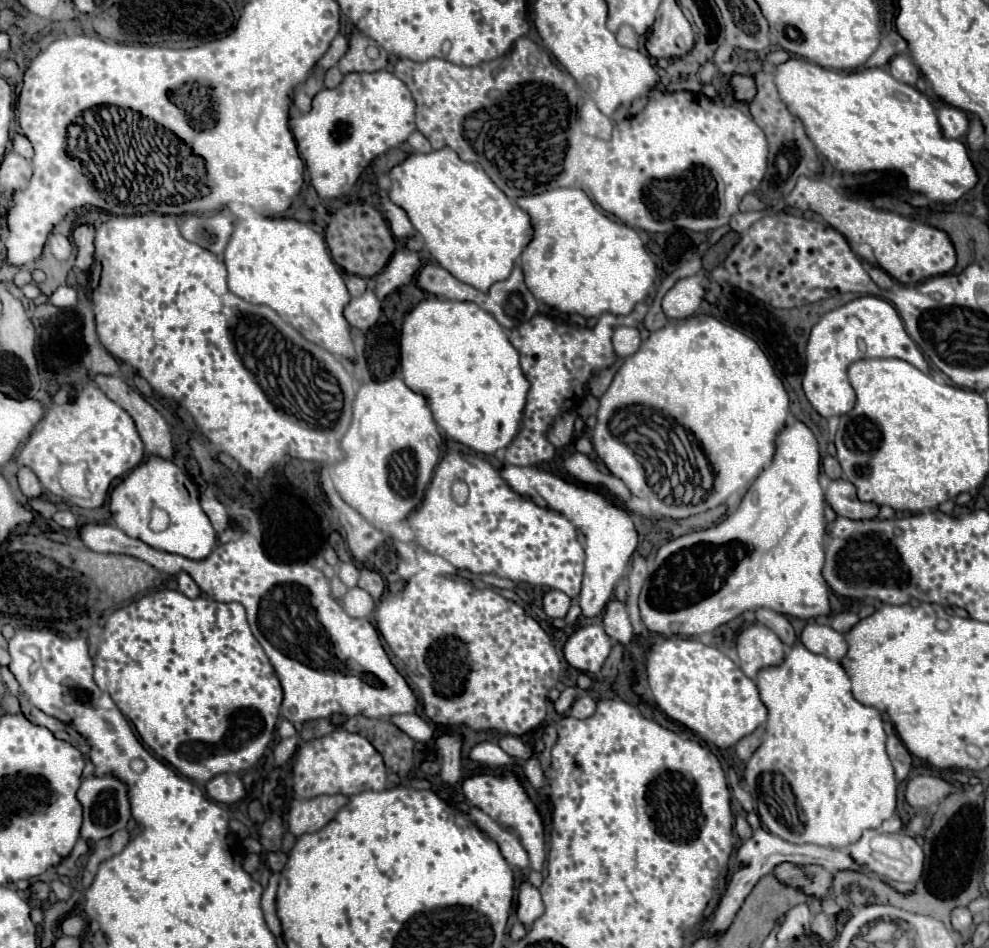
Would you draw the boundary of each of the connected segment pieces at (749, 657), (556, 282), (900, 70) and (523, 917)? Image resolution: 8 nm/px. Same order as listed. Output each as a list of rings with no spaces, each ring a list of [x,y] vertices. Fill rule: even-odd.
[[[749,625],[737,637],[737,655],[741,671],[749,679],[755,679],[759,669],[783,663],[785,645],[771,629],[763,625]]]
[[[573,187],[521,197],[517,199],[517,205],[529,215],[533,227],[533,239],[521,253],[521,267],[525,285],[537,301],[543,301],[559,313],[583,315],[585,318],[599,317],[603,313],[629,315],[637,303],[645,301],[657,271],[635,229],[603,215],[581,189]]]
[[[895,55],[891,61],[889,61],[889,73],[901,81],[901,83],[907,83],[907,85],[915,85],[917,79],[919,79],[919,69],[911,63],[911,59],[907,55]]]
[[[529,881],[519,885],[519,895],[517,895],[517,919],[525,925],[531,927],[535,919],[539,919],[543,915],[543,901],[541,901],[541,893],[537,887],[533,887]]]

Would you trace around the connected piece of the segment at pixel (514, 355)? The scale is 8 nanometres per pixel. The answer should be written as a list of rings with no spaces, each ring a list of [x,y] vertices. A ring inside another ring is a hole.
[[[439,297],[423,299],[401,325],[401,367],[405,385],[425,397],[435,423],[455,441],[471,447],[477,453],[491,455],[497,449],[507,447],[517,435],[529,381],[523,377],[519,353],[509,343],[505,329],[493,319],[493,315],[477,307],[477,303],[449,301]]]

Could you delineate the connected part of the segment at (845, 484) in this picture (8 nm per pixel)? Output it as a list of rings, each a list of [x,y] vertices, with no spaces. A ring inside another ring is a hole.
[[[847,479],[831,481],[825,491],[825,499],[839,517],[875,519],[879,513],[879,507],[875,503],[861,503],[857,499],[857,489]]]

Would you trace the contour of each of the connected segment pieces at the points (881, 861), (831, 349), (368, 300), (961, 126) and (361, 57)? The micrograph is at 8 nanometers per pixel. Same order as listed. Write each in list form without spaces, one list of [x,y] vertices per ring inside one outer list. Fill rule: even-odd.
[[[865,831],[865,835],[849,847],[849,853],[857,863],[865,865],[867,871],[877,873],[881,877],[893,879],[893,881],[905,881],[905,883],[917,883],[923,873],[923,849],[909,839],[907,835],[897,835],[897,839],[903,845],[903,853],[907,859],[889,857],[885,853],[877,853],[871,849],[871,837],[879,835],[877,831]]]
[[[865,295],[853,299],[819,319],[807,341],[806,367],[802,380],[803,391],[819,415],[833,417],[853,409],[855,391],[853,387],[847,387],[847,367],[853,361],[871,357],[895,357],[915,365],[923,373],[929,371],[925,357],[917,349],[915,341],[907,335],[897,309],[881,297]]]
[[[367,289],[365,295],[361,295],[357,299],[351,299],[347,303],[347,307],[343,309],[343,315],[345,315],[345,319],[349,321],[351,327],[369,329],[377,323],[379,315],[381,315],[381,303],[375,297],[375,293]]]
[[[949,105],[937,111],[937,119],[939,119],[939,127],[941,127],[943,137],[947,137],[947,139],[959,139],[969,127],[967,115],[961,109],[955,109]]]
[[[353,33],[349,37],[349,49],[337,63],[337,67],[341,69],[343,75],[355,73],[355,71],[361,73],[361,71],[381,71],[381,69],[385,69],[387,53],[379,47],[379,57],[371,59],[367,55],[369,45],[375,45],[375,41],[369,39],[367,35],[363,35],[363,33]]]

